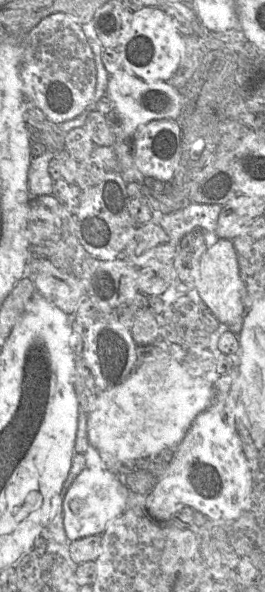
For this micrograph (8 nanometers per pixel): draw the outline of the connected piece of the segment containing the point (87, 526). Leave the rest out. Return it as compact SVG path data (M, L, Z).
M88 468L74 479L63 498L63 526L69 542L92 535L101 535L107 525L127 508L129 489L120 476L111 470Z

